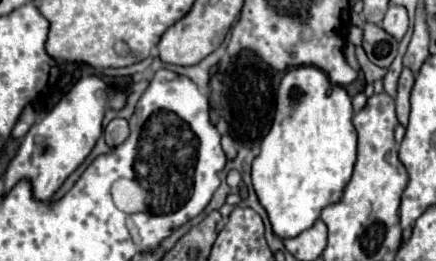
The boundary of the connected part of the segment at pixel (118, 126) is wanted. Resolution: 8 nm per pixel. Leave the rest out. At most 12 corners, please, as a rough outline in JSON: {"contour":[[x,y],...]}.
{"contour":[[113,119],[105,127],[107,145],[113,149],[129,135],[125,119]]}

